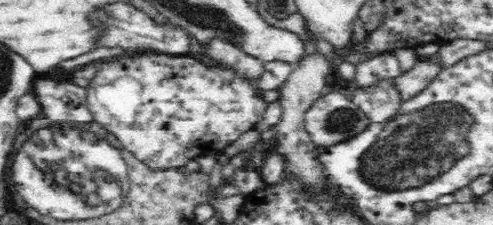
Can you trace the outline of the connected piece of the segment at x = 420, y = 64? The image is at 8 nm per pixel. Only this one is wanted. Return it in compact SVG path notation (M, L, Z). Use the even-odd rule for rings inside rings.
M418 59L412 70L408 70L406 74L400 74L394 79L394 84L398 85L398 91L402 93L402 100L406 100L408 97L424 90L442 69L440 61Z

